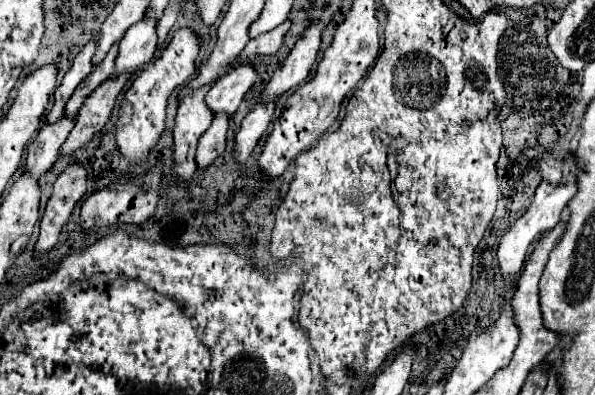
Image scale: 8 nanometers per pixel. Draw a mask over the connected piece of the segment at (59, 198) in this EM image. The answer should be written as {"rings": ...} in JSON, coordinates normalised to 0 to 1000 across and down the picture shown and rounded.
{"rings":[[[123,413],[92,458],[89,494],[69,549],[69,590],[59,615],[59,656],[66,656],[76,635],[86,635],[96,620],[106,565],[116,559],[129,509],[136,509],[143,494],[143,453],[143,428],[133,413]]]}

